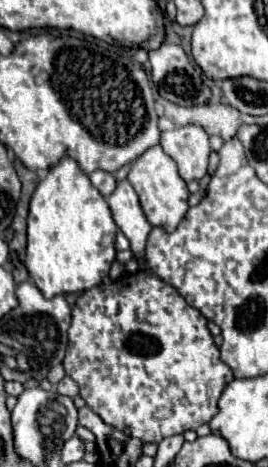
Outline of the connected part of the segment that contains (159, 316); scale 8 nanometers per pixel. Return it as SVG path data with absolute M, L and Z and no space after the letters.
M141 268L135 274L123 274L119 280L95 286L93 290L87 290L77 298L75 308L73 308L73 322L69 328L69 346L67 346L67 354L63 360L63 368L79 384L81 398L87 402L87 406L95 414L101 416L101 420L105 424L109 424L109 426L125 432L125 434L129 432L129 436L135 436L143 442L161 442L165 436L183 434L185 430L197 430L201 424L207 424L217 414L217 400L221 396L221 390L225 390L225 386L233 380L231 368L221 362L219 350L213 344L213 336L207 330L207 318L197 308L189 306L185 302L185 298L173 286L161 282L161 278L157 278L147 268Z

